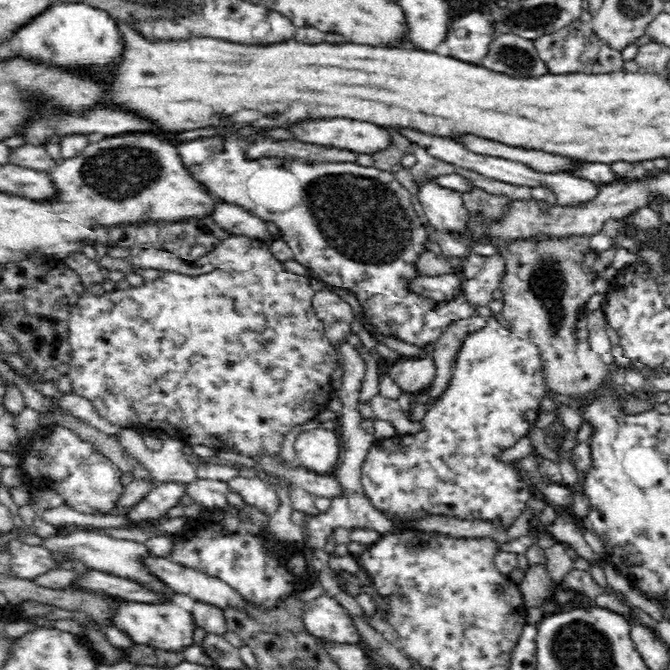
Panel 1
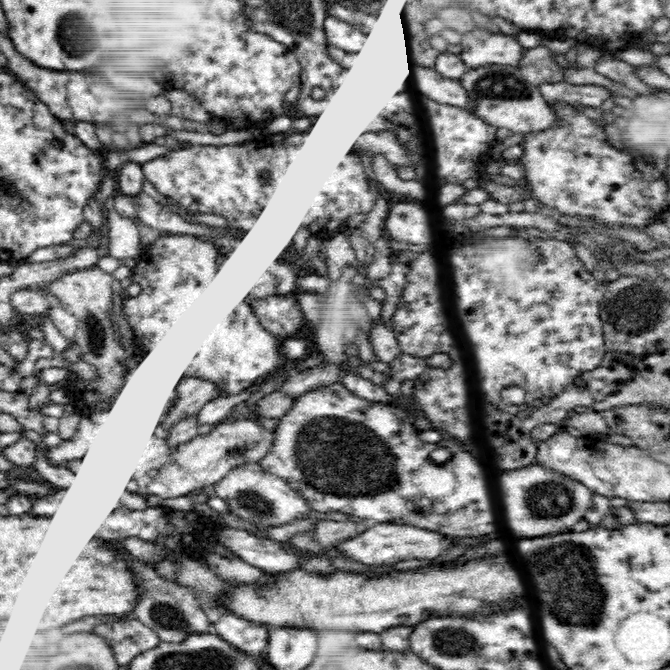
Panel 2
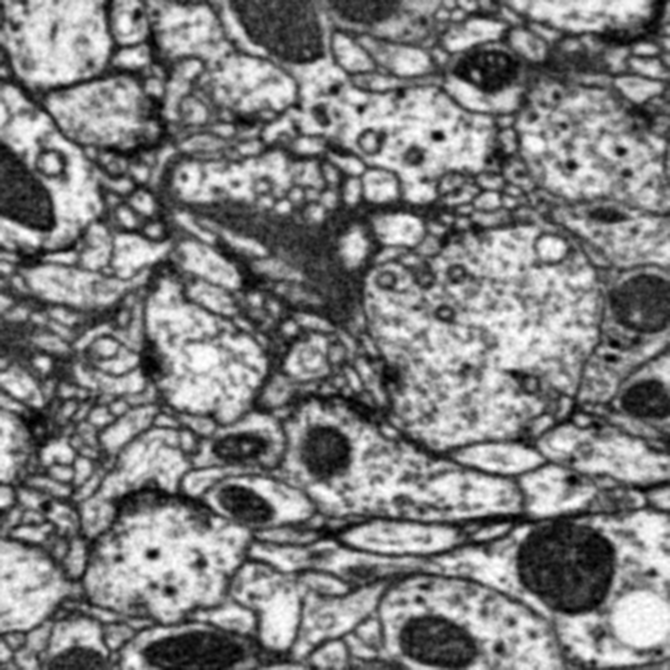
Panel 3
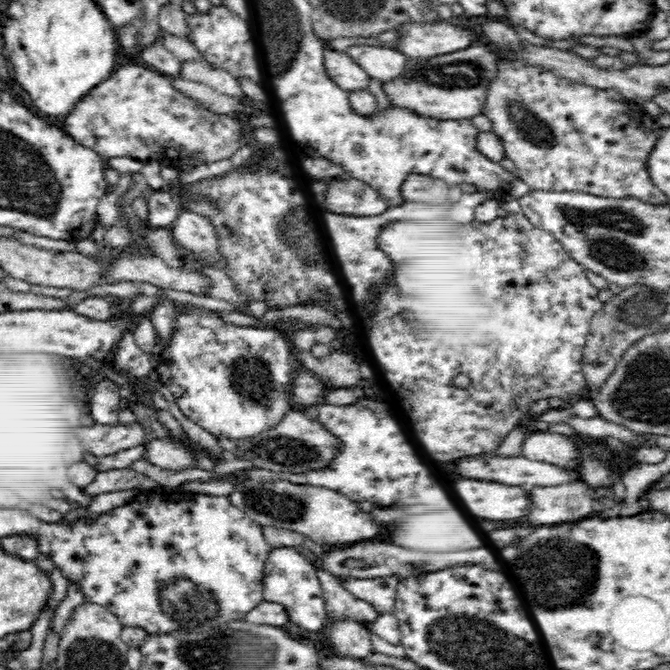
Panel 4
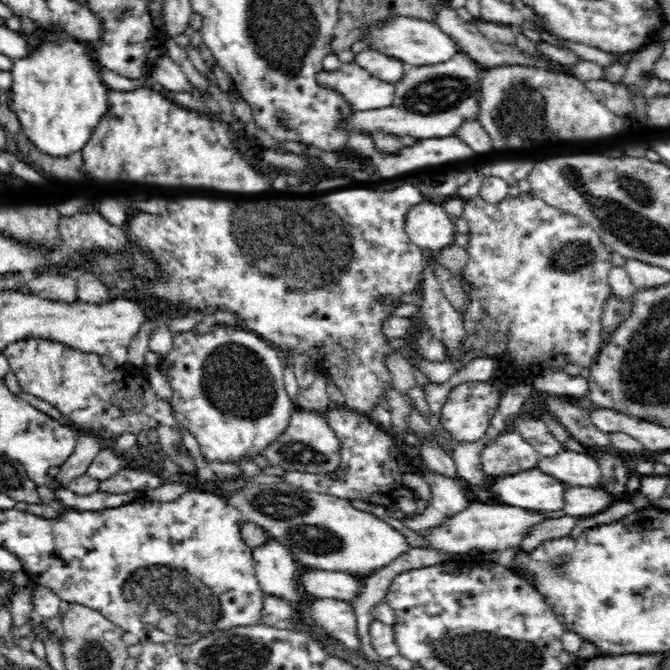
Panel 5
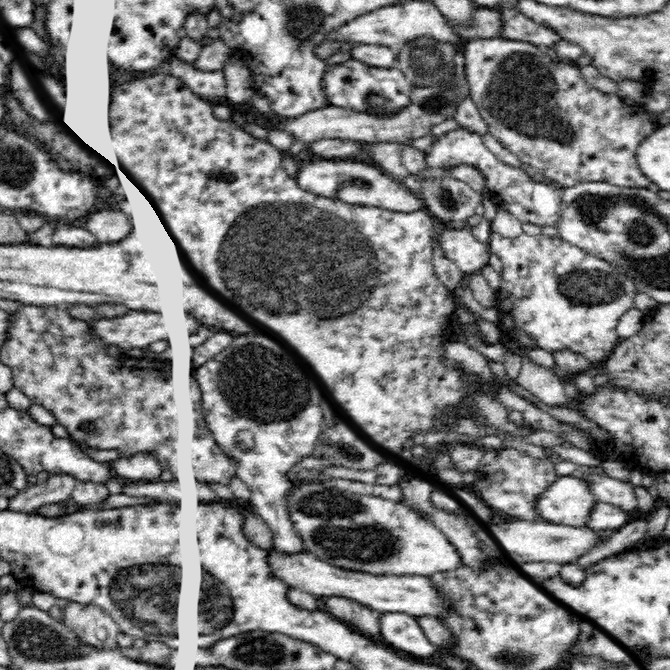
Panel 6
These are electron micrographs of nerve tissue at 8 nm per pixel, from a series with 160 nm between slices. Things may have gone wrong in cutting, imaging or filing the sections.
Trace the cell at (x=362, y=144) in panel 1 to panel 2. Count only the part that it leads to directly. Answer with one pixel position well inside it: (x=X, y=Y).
(x=385, y=544)

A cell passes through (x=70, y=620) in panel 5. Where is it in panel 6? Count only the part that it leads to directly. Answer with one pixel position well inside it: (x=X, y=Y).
(x=95, y=628)

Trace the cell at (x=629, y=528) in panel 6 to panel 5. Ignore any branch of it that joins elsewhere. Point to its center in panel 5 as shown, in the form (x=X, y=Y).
(x=559, y=527)

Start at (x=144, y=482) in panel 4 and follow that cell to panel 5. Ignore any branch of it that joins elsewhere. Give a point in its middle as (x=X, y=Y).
(x=128, y=480)

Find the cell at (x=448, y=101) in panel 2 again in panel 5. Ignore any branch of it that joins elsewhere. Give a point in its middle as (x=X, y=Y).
(x=389, y=70)

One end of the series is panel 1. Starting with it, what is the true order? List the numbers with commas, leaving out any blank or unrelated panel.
1, 2, 3, 4, 5, 6

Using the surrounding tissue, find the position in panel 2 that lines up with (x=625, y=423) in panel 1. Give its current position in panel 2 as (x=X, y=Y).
(x=46, y=258)

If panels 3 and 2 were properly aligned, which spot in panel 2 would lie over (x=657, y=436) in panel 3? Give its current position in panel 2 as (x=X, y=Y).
(x=650, y=449)

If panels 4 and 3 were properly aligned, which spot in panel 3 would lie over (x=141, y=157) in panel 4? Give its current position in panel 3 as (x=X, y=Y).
(x=128, y=163)

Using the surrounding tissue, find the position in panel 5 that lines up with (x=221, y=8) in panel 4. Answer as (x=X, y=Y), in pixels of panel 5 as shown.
(x=205, y=30)

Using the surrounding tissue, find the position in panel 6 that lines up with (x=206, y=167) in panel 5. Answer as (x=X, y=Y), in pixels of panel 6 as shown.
(x=209, y=155)

